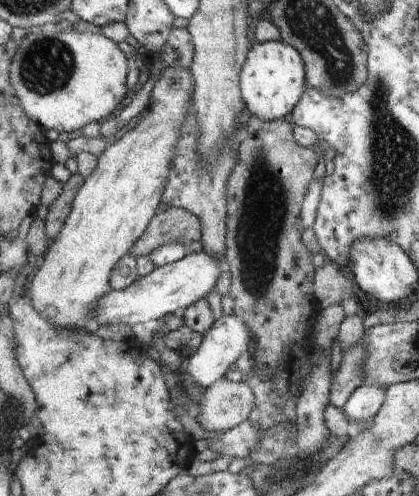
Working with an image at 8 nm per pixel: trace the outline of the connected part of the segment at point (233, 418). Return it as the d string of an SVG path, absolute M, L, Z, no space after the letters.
M218 379L202 391L197 421L205 431L226 431L249 419L255 397L244 379L233 382Z

